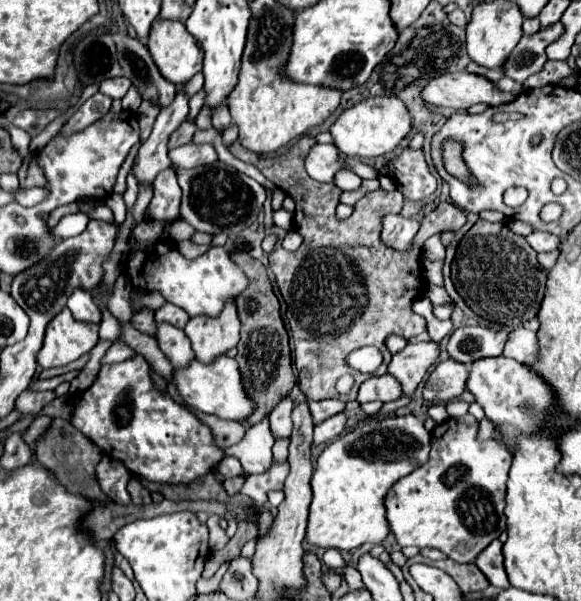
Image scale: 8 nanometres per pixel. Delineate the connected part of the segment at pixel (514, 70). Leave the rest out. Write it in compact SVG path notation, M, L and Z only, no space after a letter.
M559 21L549 27L543 27L533 35L525 35L517 43L513 53L507 57L507 61L503 63L503 73L515 79L517 83L523 83L529 75L543 69L547 61L547 55L545 55L547 45L559 39L561 35L563 35L563 25Z

